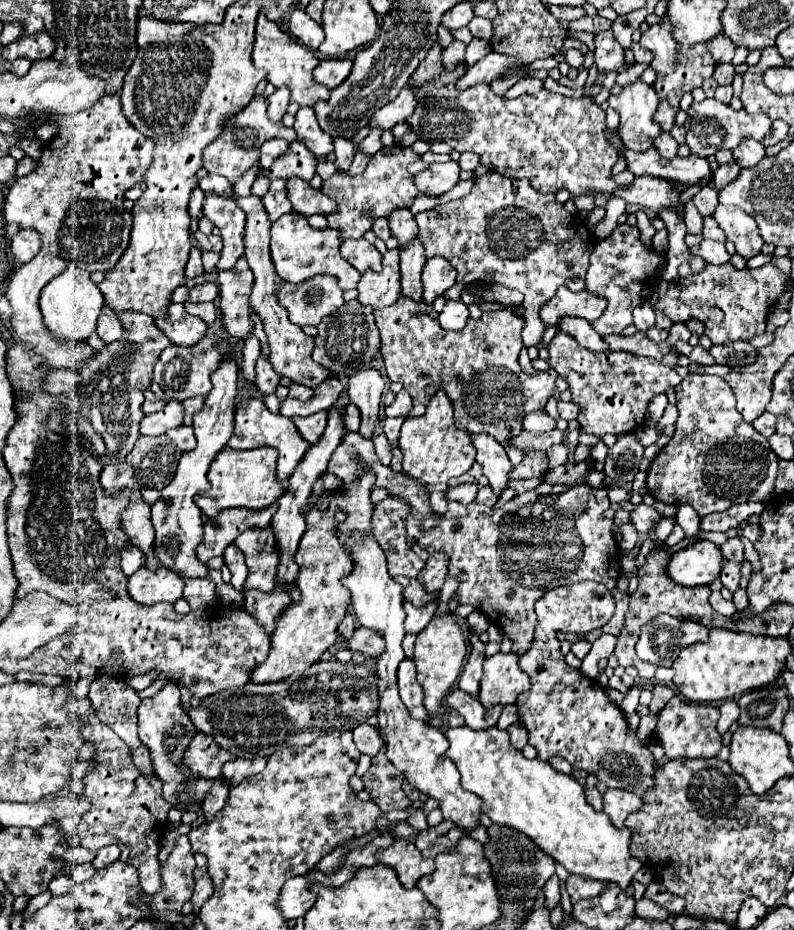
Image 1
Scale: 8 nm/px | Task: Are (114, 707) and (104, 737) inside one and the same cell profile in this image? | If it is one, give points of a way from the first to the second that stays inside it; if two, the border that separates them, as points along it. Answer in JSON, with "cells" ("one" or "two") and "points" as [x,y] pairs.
{"cells":"two","points":[[88,698],[98,718],[111,727],[130,747],[133,763],[142,771],[142,774],[144,776],[156,776]]}

